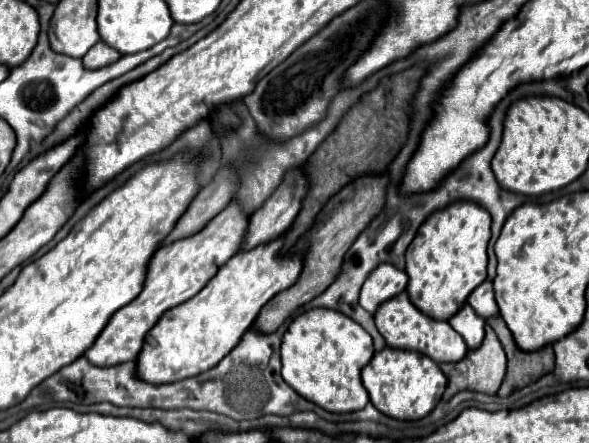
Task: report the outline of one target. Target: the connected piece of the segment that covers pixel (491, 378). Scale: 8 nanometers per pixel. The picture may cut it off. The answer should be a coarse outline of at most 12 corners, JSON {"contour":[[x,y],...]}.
{"contour":[[486,325],[482,345],[458,363],[448,377],[442,401],[458,391],[496,395],[506,373],[504,349]]}

